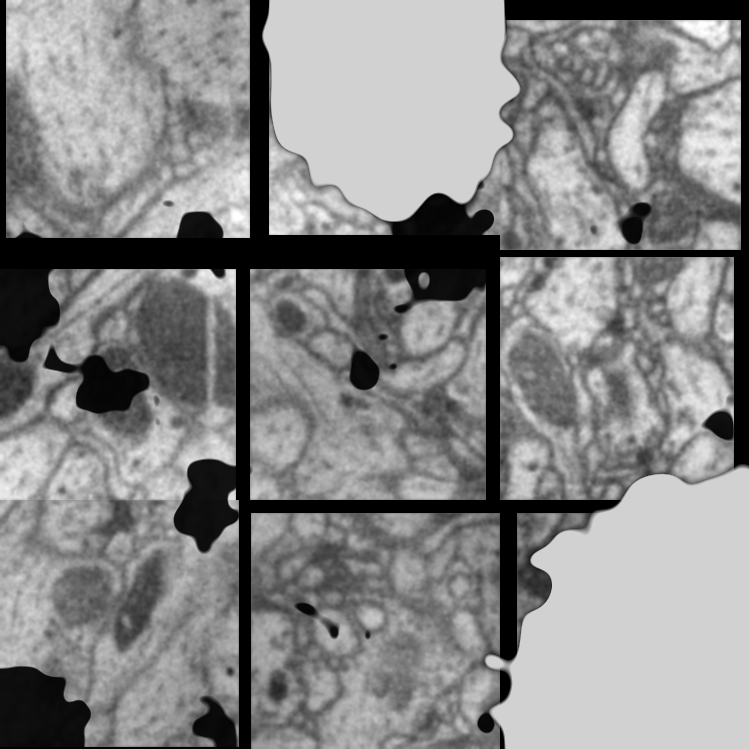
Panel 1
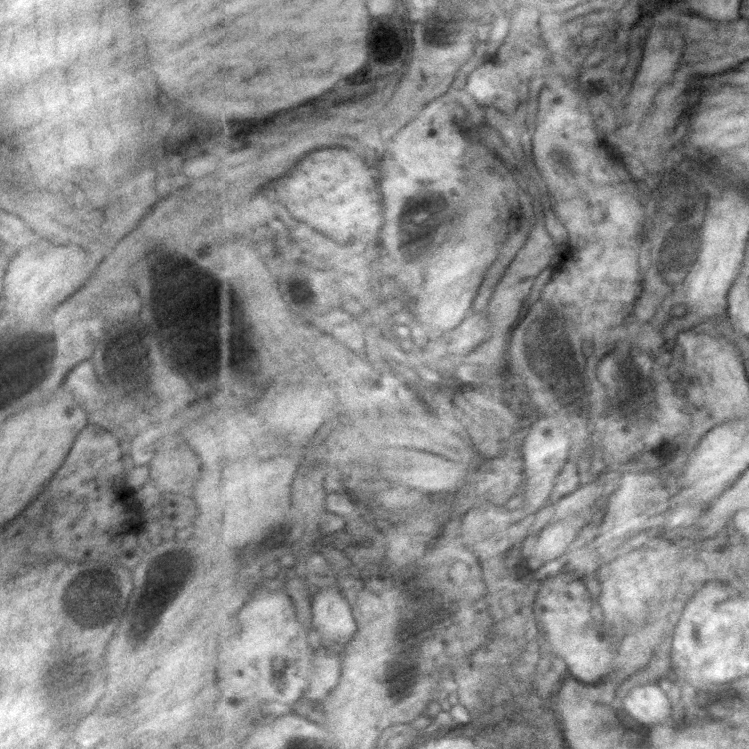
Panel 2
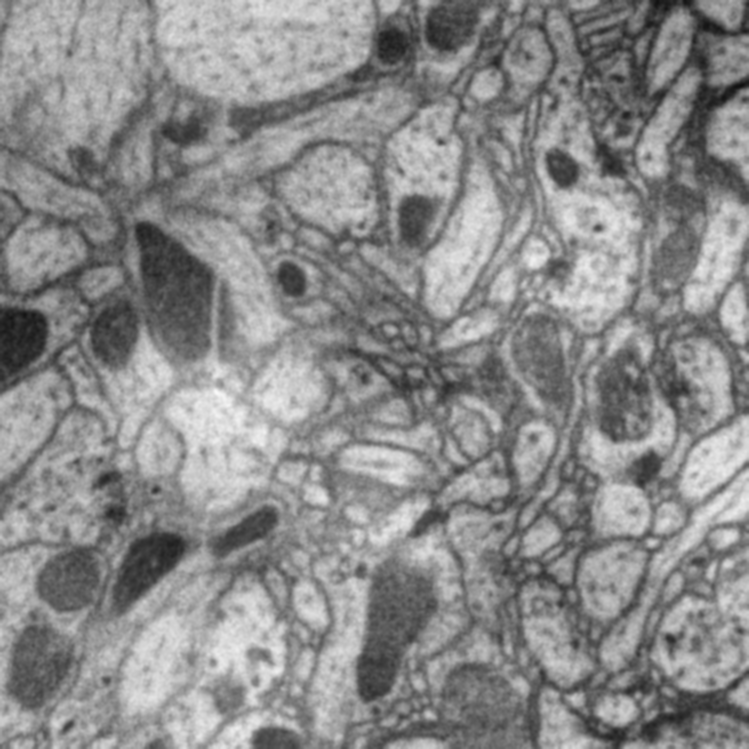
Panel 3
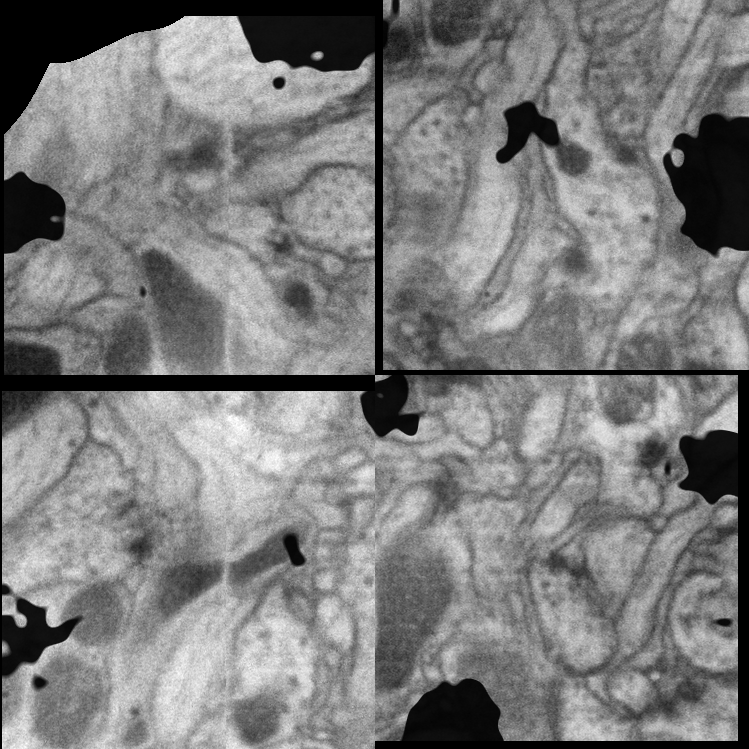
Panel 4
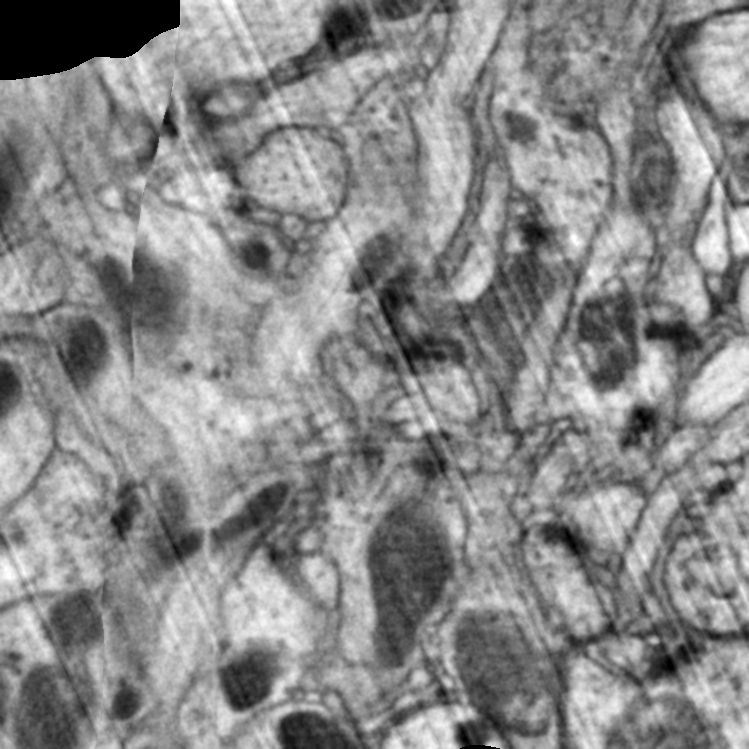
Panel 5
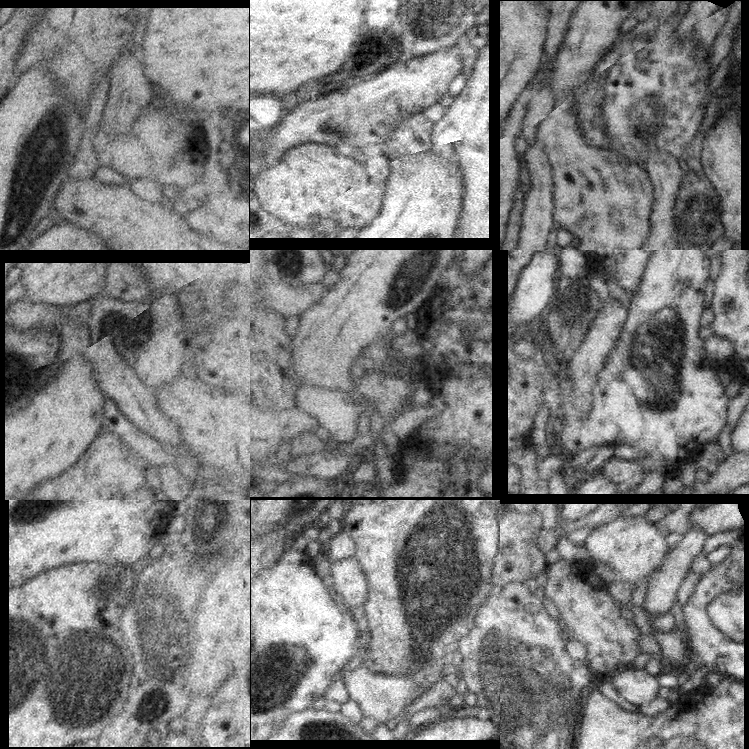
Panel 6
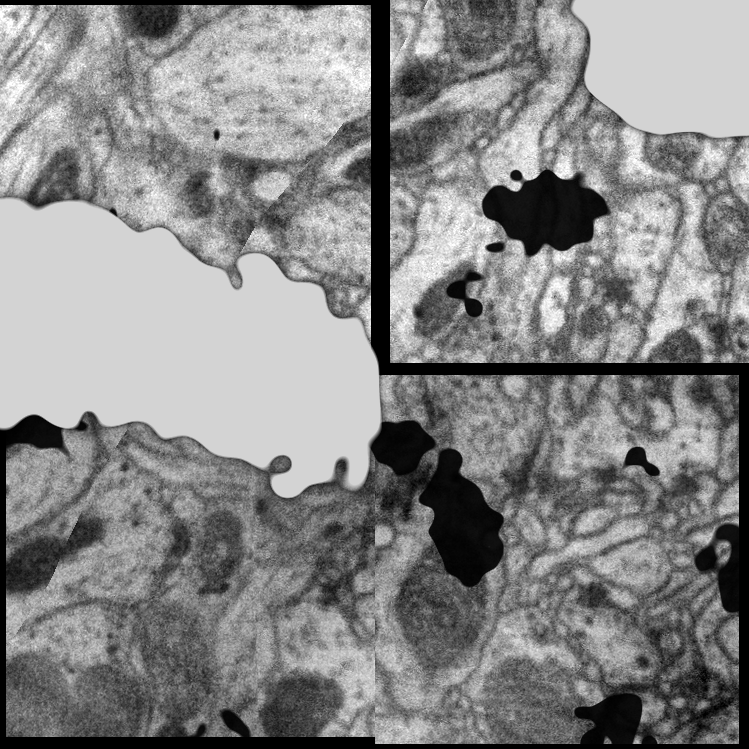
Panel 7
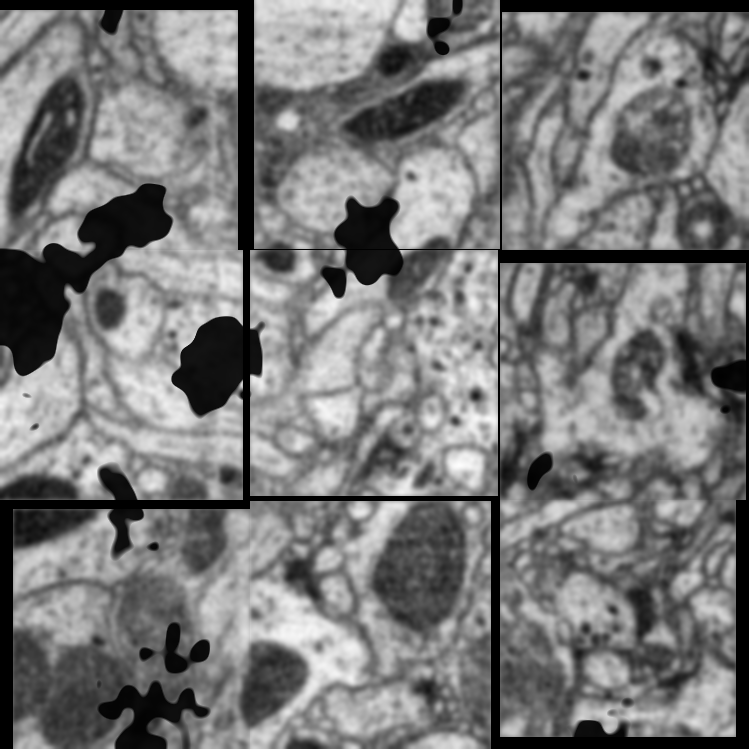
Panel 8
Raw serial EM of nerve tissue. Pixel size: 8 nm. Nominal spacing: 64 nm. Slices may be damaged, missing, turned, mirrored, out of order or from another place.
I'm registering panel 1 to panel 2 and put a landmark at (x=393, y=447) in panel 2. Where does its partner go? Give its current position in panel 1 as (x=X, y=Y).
(x=379, y=466)

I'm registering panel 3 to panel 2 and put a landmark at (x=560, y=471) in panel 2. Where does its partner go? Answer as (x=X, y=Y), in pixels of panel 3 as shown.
(x=543, y=476)

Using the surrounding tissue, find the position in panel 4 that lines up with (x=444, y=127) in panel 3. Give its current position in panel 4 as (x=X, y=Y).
(x=452, y=122)

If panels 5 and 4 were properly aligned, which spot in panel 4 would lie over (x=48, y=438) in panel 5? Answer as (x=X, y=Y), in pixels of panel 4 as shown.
(x=81, y=428)

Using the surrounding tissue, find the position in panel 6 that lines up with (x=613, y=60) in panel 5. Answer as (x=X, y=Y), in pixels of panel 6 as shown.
(x=661, y=96)

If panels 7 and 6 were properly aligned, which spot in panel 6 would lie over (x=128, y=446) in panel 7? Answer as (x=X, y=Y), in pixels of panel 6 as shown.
(x=117, y=424)

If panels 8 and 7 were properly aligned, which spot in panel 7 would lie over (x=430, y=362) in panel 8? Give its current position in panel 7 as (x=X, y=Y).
(x=440, y=393)

